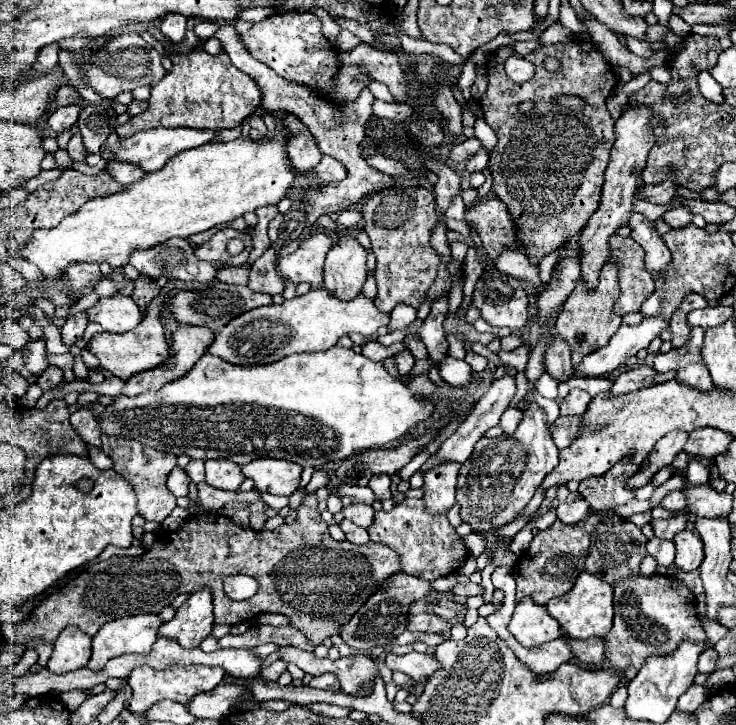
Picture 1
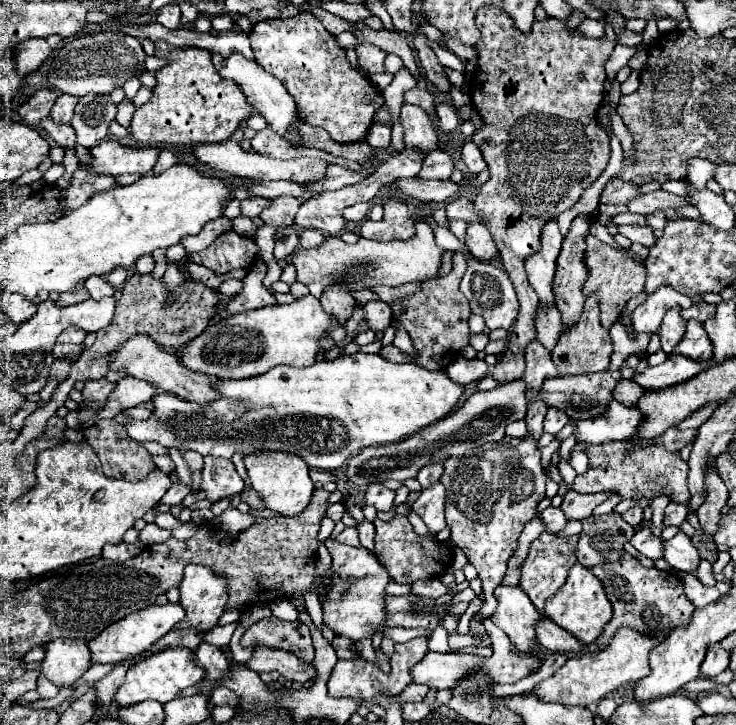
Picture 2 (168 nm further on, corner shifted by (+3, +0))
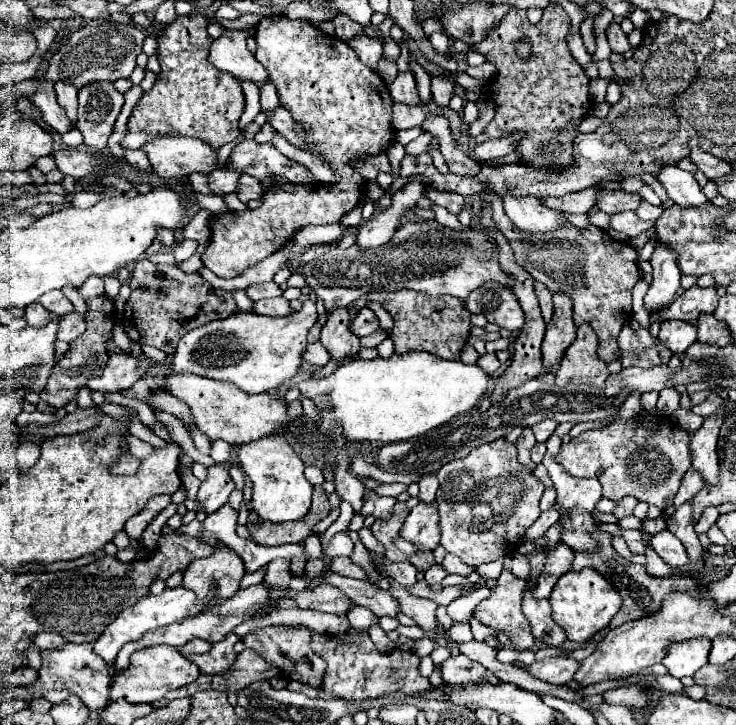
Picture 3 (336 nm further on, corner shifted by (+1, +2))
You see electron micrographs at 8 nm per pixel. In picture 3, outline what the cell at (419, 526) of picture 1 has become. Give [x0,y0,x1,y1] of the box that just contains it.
[371,502,409,562]

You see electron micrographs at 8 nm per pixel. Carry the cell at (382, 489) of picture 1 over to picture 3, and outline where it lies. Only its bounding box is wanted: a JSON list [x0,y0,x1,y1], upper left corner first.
[361,490,397,520]

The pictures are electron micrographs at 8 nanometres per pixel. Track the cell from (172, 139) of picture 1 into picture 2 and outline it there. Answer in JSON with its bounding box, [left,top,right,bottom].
[81,140,157,176]

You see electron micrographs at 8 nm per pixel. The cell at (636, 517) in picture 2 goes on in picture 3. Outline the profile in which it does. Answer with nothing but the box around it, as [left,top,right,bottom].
[615,496,637,518]

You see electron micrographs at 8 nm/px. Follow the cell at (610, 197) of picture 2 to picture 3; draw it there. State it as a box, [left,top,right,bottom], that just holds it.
[543,186,603,214]

